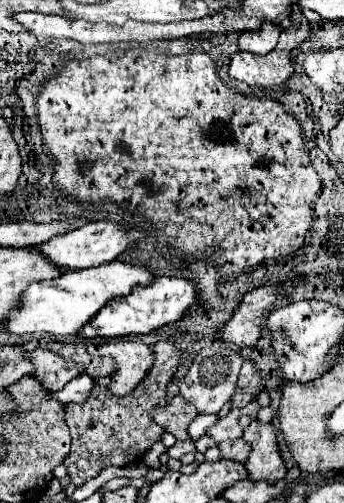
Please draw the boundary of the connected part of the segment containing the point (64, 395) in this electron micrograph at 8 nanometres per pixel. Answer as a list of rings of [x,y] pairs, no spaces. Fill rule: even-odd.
[[[82,374],[80,378],[74,378],[72,382],[68,382],[68,386],[64,386],[62,390],[50,392],[50,394],[52,394],[52,398],[56,398],[62,404],[84,402],[88,398],[88,394],[90,394],[92,388],[94,388],[94,380],[88,378],[86,374]]]

